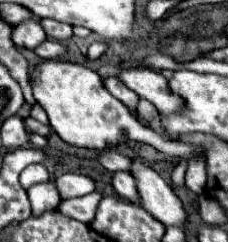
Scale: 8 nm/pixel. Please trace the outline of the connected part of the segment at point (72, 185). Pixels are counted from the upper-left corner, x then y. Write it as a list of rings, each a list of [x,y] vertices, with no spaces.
[[[65,173],[65,175],[57,177],[55,187],[57,187],[61,199],[71,199],[71,197],[83,197],[83,195],[91,193],[95,189],[95,183],[87,175]]]

